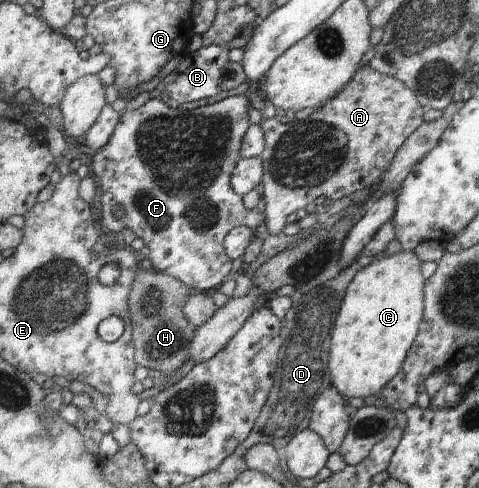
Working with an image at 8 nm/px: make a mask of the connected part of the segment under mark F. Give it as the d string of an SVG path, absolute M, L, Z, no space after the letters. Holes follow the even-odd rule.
M253 88L245 94L228 97L213 105L207 105L185 112L179 108L172 109L172 107L168 107L164 101L161 101L159 98L154 98L138 109L123 114L114 135L112 135L111 141L102 150L97 151L93 159L93 164L91 165L91 175L102 190L100 201L102 205L103 223L111 231L111 234L114 237L119 237L121 231L130 229L135 233L136 237L143 240L148 250L150 250L148 256L153 268L157 271L162 271L162 273L168 273L173 277L179 278L180 281L186 283L186 285L196 289L196 292L204 292L208 291L208 289L214 290L214 287L218 287L220 283L225 283L224 279L226 279L226 275L228 275L228 271L230 271L230 259L228 259L224 253L222 243L224 237L231 232L232 227L242 226L247 229L252 229L252 227L258 227L260 223L264 223L264 217L256 208L253 208L252 211L248 211L248 209L242 205L242 199L240 199L238 194L235 194L235 191L231 188L231 178L228 177L228 173L220 171L220 169L232 169L241 159L239 156L239 146L242 144L244 133L247 132L248 128L248 115L246 115L248 109L250 109L250 103L248 103L248 99L246 99L248 95L255 95L258 100L261 98L257 89ZM118 206L122 206L122 214L121 217L117 219L116 215L114 215L114 208Z

